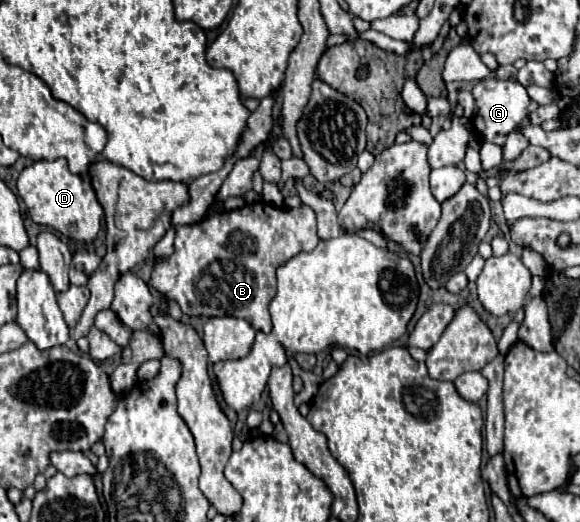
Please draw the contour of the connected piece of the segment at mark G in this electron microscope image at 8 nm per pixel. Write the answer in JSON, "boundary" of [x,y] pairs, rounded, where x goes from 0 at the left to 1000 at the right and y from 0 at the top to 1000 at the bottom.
{"boundary":[[[840,148],[833,155],[822,155],[822,163],[816,167],[816,186],[822,197],[822,213],[812,224],[812,243],[826,270],[843,270],[867,282],[874,259],[912,220],[909,201],[916,190],[909,182],[909,170],[891,155],[864,155],[857,148]]]}

